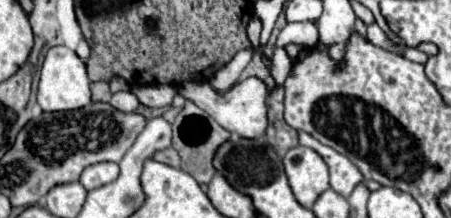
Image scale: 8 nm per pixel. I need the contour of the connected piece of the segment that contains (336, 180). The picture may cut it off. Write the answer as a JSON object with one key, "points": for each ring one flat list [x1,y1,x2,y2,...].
{"points":[[300,132,300,144,316,150,324,158,324,162,330,168,330,188,334,192,342,194,344,198,348,198,352,194,354,186,362,180,360,170,344,154,336,152,334,148,326,146,326,144,320,144,316,138,312,138,306,132]]}

